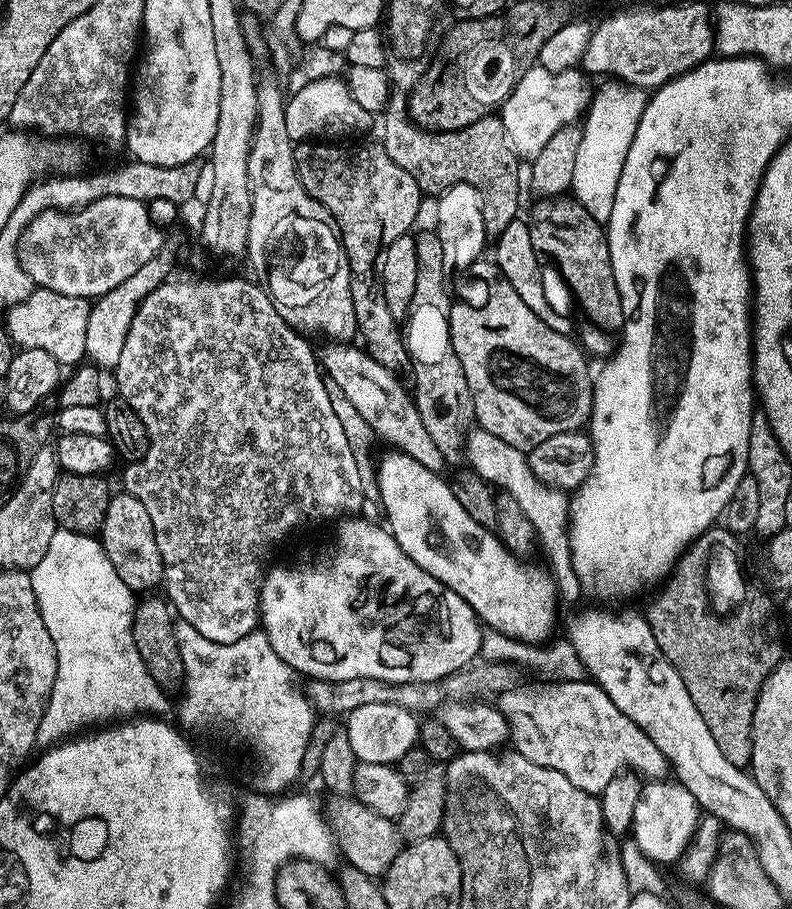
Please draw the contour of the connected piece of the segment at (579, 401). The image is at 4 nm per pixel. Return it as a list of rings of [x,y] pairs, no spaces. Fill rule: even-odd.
[[[481,258],[472,265],[470,272],[477,280],[491,282],[489,297],[486,298],[484,304],[478,306],[470,305],[465,302],[453,303],[448,308],[448,325],[450,326],[450,334],[448,339],[454,350],[454,354],[458,354],[458,362],[462,362],[462,370],[466,374],[466,382],[470,386],[470,394],[474,398],[474,410],[476,411],[476,424],[484,428],[490,434],[498,434],[498,438],[502,438],[502,442],[510,442],[510,446],[531,450],[534,446],[538,446],[542,442],[546,442],[546,438],[554,438],[554,434],[562,434],[563,432],[575,432],[583,429],[589,423],[592,415],[592,390],[594,387],[593,373],[588,373],[588,364],[584,361],[586,352],[583,347],[571,335],[554,330],[550,326],[546,326],[546,322],[542,322],[542,318],[538,318],[538,314],[534,314],[534,310],[530,310],[530,306],[526,306],[526,302],[522,302],[522,298],[518,298],[514,286],[510,286],[503,278],[497,278],[498,269],[495,263],[486,262],[487,259]]]

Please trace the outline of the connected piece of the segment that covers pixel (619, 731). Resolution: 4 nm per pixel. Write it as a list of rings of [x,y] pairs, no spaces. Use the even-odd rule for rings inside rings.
[[[591,679],[542,684],[541,688],[510,688],[498,698],[499,710],[509,722],[510,738],[516,742],[519,755],[566,774],[578,790],[593,794],[604,793],[606,786],[625,770],[641,772],[636,774],[648,776],[644,778],[649,781],[669,775],[670,763],[662,750]]]

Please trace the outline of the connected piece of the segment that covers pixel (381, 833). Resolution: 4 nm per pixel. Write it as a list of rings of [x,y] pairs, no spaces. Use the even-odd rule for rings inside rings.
[[[341,794],[337,800],[327,801],[326,815],[332,833],[336,835],[339,853],[348,860],[347,865],[373,878],[383,877],[404,846],[397,823],[370,810],[360,800]]]

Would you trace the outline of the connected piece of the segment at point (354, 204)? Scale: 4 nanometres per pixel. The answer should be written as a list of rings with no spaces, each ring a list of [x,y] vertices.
[[[300,142],[294,147],[294,166],[302,186],[326,210],[330,210],[340,240],[346,250],[346,259],[350,266],[350,298],[354,298],[354,314],[359,335],[366,351],[384,367],[397,374],[413,367],[412,356],[408,353],[408,344],[401,325],[390,314],[386,306],[386,294],[380,281],[380,262],[384,251],[398,238],[409,235],[413,231],[412,223],[419,214],[422,193],[418,182],[402,170],[398,163],[390,158],[383,143],[376,144],[320,144],[324,142]]]

